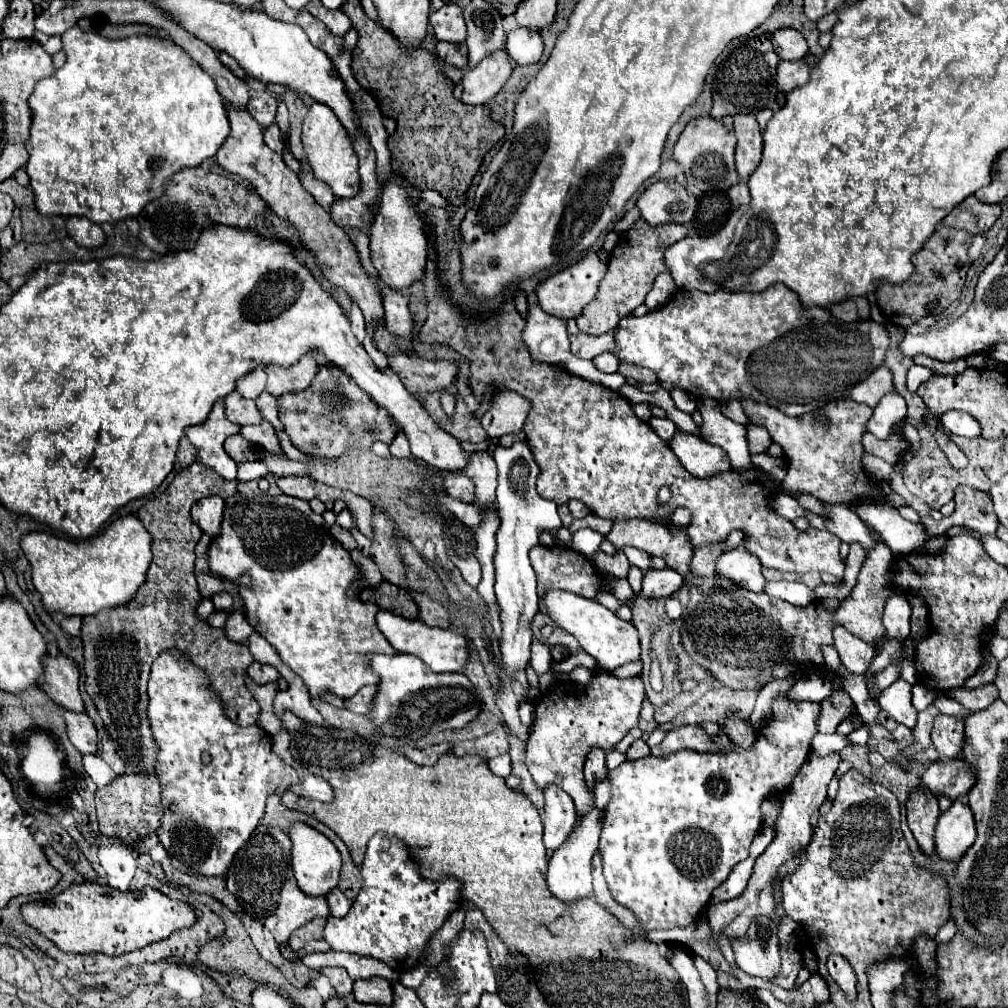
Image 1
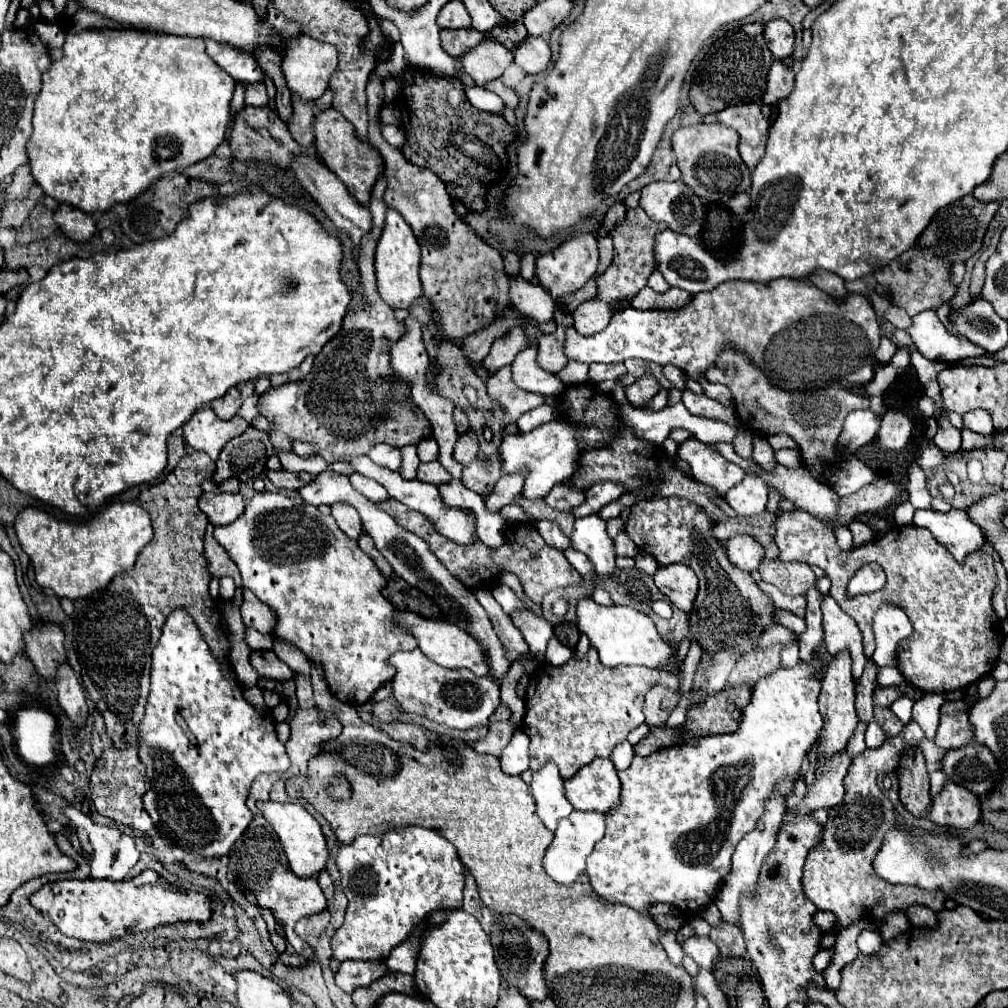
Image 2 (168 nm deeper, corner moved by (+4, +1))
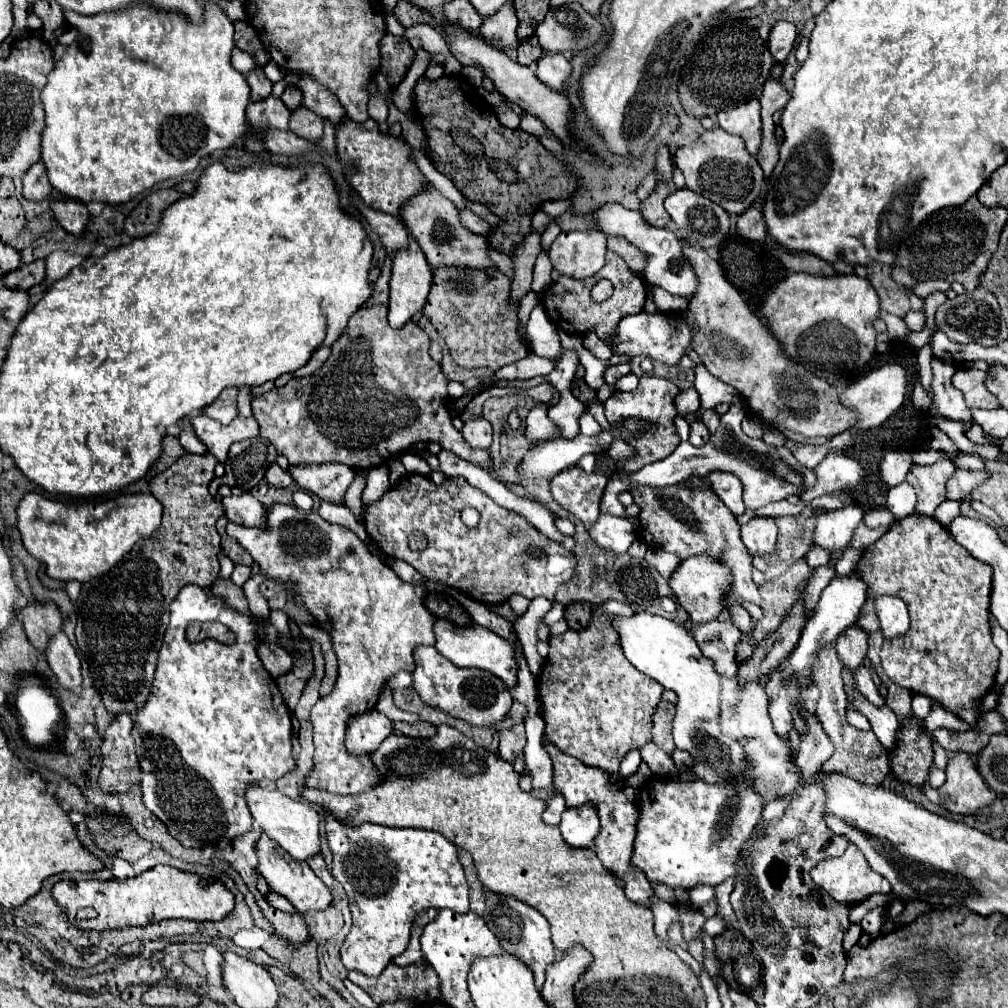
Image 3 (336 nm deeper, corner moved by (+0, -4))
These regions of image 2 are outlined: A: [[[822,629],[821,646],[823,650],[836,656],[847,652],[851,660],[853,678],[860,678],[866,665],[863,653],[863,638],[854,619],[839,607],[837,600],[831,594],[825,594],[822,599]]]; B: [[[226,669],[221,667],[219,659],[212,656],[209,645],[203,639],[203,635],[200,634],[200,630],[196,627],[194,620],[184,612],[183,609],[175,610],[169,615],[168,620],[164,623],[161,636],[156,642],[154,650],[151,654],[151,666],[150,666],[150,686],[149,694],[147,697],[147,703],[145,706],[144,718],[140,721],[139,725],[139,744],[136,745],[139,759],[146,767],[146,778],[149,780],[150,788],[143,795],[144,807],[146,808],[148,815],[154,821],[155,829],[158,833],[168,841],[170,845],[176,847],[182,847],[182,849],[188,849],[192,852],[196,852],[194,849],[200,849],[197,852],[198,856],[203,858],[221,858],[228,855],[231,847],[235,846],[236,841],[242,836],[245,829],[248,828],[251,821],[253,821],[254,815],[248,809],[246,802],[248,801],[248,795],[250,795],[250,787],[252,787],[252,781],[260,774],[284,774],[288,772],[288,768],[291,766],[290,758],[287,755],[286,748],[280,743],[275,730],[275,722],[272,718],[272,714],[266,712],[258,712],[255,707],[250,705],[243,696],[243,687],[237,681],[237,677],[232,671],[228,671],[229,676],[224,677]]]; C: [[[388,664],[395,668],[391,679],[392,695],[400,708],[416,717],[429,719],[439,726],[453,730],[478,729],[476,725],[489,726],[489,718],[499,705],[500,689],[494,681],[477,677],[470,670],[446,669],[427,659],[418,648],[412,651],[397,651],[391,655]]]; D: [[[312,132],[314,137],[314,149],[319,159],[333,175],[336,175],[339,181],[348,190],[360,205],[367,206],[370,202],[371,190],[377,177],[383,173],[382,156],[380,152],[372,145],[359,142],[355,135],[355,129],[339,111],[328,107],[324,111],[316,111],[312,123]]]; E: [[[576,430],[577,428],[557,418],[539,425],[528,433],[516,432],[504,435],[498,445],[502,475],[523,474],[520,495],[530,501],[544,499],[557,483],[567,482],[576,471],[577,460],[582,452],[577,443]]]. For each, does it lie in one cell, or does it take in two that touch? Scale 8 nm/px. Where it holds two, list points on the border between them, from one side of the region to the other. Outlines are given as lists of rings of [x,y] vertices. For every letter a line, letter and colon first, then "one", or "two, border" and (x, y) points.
A: one
B: one
C: one
D: one
E: one

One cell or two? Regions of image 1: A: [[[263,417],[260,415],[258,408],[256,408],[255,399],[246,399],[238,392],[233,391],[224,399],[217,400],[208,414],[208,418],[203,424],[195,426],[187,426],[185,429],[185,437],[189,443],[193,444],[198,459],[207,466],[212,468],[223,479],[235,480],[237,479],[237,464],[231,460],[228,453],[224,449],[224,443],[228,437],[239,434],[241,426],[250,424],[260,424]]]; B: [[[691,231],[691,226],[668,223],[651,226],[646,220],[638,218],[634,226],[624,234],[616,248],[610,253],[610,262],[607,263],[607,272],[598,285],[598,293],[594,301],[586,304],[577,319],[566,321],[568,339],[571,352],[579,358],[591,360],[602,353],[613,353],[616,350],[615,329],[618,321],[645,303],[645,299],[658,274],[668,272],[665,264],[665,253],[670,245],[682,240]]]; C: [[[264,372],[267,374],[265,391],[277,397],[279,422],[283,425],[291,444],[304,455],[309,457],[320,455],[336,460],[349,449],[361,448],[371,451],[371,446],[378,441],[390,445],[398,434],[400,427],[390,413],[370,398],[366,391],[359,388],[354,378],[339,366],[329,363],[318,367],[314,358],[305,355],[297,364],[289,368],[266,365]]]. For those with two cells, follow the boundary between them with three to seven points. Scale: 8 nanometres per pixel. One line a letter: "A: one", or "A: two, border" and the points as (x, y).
A: two, border (223, 399), (224, 414), (233, 423), (237, 423), (240, 426)
B: two, border (576, 319), (577, 327), (585, 333), (599, 335), (610, 330), (614, 331)
C: two, border (319, 367), (306, 387), (298, 391), (288, 391), (277, 397)

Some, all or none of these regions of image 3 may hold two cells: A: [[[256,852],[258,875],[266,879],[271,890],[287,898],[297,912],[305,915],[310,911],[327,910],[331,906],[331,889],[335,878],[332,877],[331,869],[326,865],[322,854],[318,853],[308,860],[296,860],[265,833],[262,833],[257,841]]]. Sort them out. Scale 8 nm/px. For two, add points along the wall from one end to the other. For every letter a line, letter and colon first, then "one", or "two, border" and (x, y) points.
A: two, border (304, 861), (316, 875), (330, 889)

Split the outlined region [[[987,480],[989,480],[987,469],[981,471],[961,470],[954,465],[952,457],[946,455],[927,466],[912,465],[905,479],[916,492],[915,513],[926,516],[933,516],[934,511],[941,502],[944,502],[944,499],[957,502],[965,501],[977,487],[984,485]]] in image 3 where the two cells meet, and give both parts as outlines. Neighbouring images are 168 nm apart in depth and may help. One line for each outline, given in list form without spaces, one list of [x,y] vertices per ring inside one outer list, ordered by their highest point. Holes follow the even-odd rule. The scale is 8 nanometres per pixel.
[[[944,455],[927,466],[912,465],[905,481],[911,484],[916,492],[915,513],[933,516],[934,511],[944,502],[947,481],[957,466],[950,456]]]
[[[957,468],[947,481],[945,499],[957,502],[965,501],[977,487],[984,485],[987,480],[989,480],[987,469],[969,471]]]

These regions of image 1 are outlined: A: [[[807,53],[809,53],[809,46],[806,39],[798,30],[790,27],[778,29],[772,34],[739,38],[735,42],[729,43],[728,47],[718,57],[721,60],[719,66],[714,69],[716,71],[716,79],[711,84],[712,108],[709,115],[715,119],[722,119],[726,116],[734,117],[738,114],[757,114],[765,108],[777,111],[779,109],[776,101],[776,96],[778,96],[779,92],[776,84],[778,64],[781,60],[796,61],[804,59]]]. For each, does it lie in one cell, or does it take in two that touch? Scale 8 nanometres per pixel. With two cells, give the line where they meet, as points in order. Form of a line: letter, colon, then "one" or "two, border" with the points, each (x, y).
A: two, border (771, 34), (770, 40), (773, 51), (781, 59)

